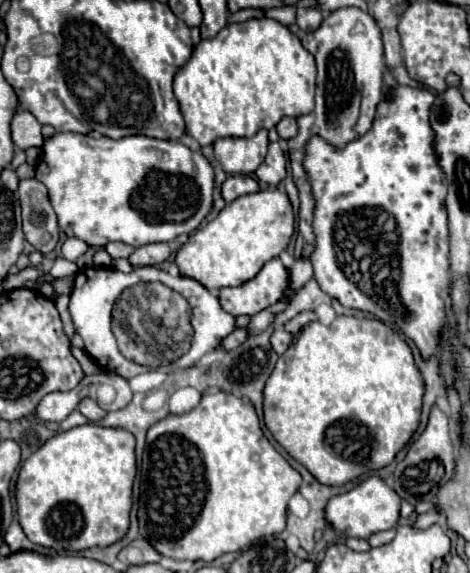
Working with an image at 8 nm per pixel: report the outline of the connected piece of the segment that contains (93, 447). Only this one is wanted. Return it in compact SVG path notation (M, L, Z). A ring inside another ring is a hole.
M98 424L76 426L66 432L54 434L44 446L40 446L20 468L16 484L18 520L34 544L62 550L86 550L106 548L126 536L130 526L132 508L132 484L136 478L136 438L124 428L104 428Z

